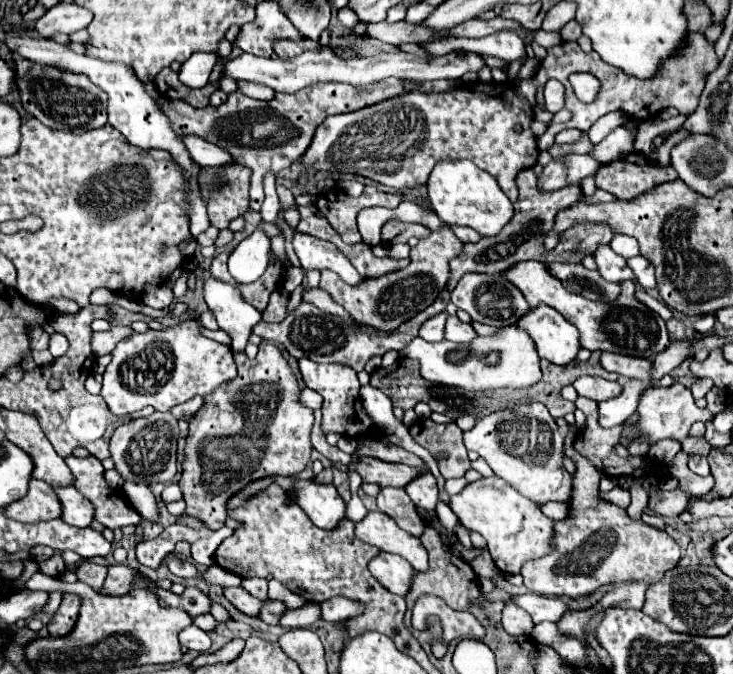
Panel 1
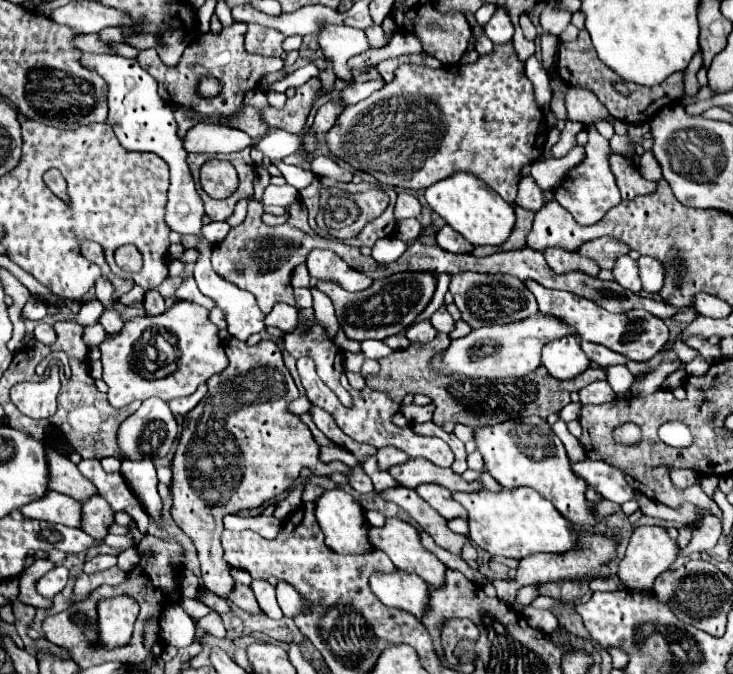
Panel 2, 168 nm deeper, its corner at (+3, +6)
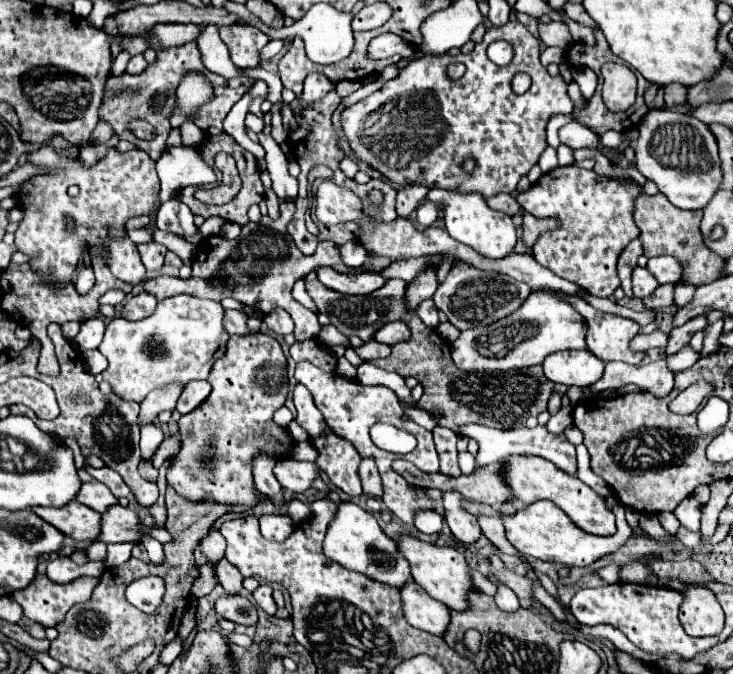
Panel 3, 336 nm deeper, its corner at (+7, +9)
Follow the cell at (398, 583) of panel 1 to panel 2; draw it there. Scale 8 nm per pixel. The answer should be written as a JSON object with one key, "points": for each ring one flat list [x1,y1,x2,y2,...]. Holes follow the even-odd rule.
{"points":[[405,571,397,573,373,573,371,589,381,599,383,605,405,609,413,613,413,617,423,619,425,609,429,609,429,585,417,575,409,575]]}

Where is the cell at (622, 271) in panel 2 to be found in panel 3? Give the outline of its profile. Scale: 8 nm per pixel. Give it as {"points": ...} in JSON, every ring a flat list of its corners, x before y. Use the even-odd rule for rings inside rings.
{"points":[[635,266,635,268,633,268,631,284,633,284,633,294,635,294,637,298,649,296,649,294,659,286,659,282,653,278,653,274,649,274,649,270,645,270,645,268,641,268,641,266]]}

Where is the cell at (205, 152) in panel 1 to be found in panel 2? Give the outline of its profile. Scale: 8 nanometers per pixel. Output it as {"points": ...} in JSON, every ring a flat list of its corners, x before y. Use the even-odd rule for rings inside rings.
{"points":[[275,129,261,143,257,143,253,149,259,149,271,161,283,160,283,157,295,153,301,147,301,143,303,143,303,133,291,135,287,131]]}

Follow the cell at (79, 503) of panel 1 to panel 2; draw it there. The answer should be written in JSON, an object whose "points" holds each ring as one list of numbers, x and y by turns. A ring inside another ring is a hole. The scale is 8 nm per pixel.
{"points":[[95,495,83,503,81,529,87,535,91,535,93,539,105,539,113,523,115,523,115,511,101,495]]}

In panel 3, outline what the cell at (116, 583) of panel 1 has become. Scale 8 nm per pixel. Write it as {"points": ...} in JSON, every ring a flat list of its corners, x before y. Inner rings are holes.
{"points":[[37,572,29,588,17,590,15,594,11,592,11,598,21,604,27,618,49,628,61,622,73,604,89,602,97,584,99,578,93,576,81,576,69,584,53,584,45,574]]}

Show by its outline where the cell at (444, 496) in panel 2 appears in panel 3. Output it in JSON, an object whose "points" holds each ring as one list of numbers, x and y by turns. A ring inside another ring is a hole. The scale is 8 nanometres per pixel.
{"points":[[443,492,443,508,445,508,445,522,449,524,453,536,459,542,475,542,481,536,481,528,477,524,477,518,465,510,461,510,461,494,457,492]]}

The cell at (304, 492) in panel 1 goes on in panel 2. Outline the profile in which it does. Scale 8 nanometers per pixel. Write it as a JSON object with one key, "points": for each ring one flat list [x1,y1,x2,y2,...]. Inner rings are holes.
{"points":[[341,489,325,491,317,499,315,515,317,515,319,527,325,535,327,547,333,549,335,553,369,553,375,549,373,543,369,541,369,523,367,523,367,519,363,519,363,509,349,493,341,491]]}

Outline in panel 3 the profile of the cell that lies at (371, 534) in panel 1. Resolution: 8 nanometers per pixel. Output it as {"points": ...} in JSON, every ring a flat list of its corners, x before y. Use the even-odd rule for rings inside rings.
{"points":[[401,534,397,538,397,550,403,558,407,558,411,566,411,576,415,582,421,582,421,586,433,596,435,600,447,604,453,610,465,610,467,608,467,592,473,588,469,578,469,568,465,558,451,546,435,546,429,542,423,542,415,536]]}

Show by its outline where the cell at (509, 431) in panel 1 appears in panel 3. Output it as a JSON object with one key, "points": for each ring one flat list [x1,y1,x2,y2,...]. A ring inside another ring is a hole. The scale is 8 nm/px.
{"points":[[509,456,503,460,501,476,507,488,511,490,513,500,519,500,521,504,529,504,547,498,553,504,557,504,581,530,597,536,615,534,615,514,605,508,605,500,597,492,593,492,587,484,583,484,577,476,569,476,563,470,557,470,553,462,539,456]]}

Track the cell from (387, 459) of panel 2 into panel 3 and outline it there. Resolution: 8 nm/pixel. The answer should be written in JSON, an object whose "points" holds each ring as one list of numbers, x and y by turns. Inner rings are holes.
{"points":[[363,458,359,466,359,478,363,484,363,494,379,498,383,494,383,486,377,486,377,464,375,458]]}

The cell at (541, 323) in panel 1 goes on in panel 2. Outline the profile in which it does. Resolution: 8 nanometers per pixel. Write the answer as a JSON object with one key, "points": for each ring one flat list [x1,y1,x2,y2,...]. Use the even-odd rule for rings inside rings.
{"points":[[573,335,551,341,543,347,543,367,549,371,551,377,559,381,569,381,585,373,589,365,589,357,583,353]]}

